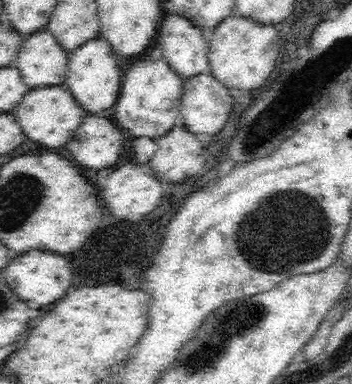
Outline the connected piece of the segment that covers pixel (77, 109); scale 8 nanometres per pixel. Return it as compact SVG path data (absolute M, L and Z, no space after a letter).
M66 82L41 87L29 87L19 103L14 106L12 113L18 118L22 130L30 140L42 142L46 146L62 146L64 142L74 138L78 124L84 118L84 107L70 91Z

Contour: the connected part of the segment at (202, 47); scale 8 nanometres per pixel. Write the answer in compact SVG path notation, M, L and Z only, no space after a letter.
M172 10L166 14L162 26L156 32L158 40L158 50L163 51L164 56L173 64L174 69L182 76L190 76L199 72L211 72L209 59L209 43L207 40L207 31L204 28L194 24L194 21L186 15Z

